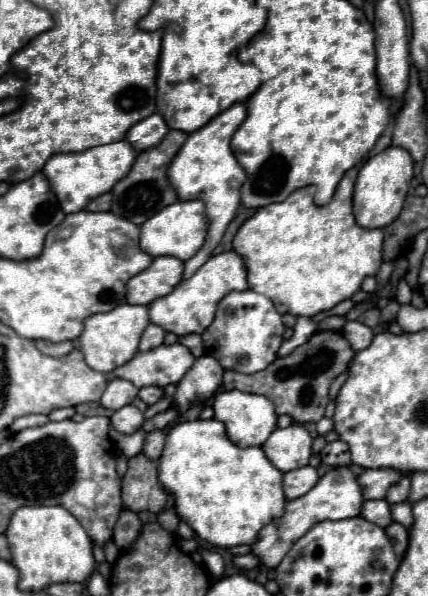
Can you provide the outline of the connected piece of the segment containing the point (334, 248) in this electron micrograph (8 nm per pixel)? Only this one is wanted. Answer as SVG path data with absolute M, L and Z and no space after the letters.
M382 135L376 142L369 156L358 165L354 165L342 181L338 183L338 189L328 205L314 205L314 187L304 187L294 191L286 201L266 205L264 209L258 209L234 235L232 249L244 259L246 273L248 273L248 287L264 293L274 305L278 313L290 313L290 315L304 315L312 317L320 311L330 311L334 305L338 305L344 299L350 299L356 291L360 291L360 285L364 277L376 275L382 265L382 229L362 229L356 225L352 215L352 189L358 175L358 169L368 158L384 151L392 144L389 136Z

